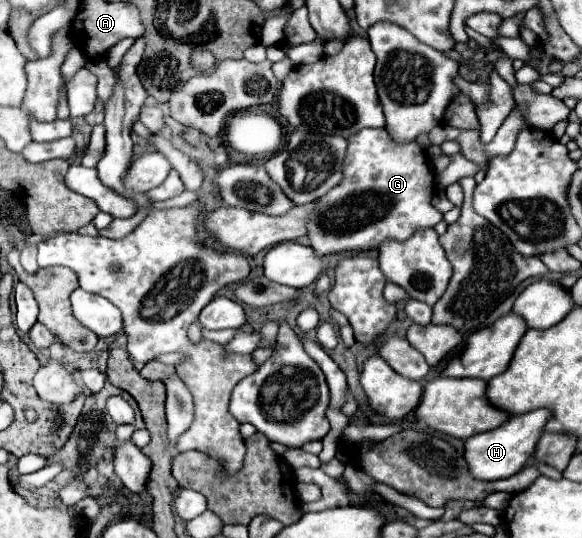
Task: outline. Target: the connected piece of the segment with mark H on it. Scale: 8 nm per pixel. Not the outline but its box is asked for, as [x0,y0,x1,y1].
[463,408,551,482]

